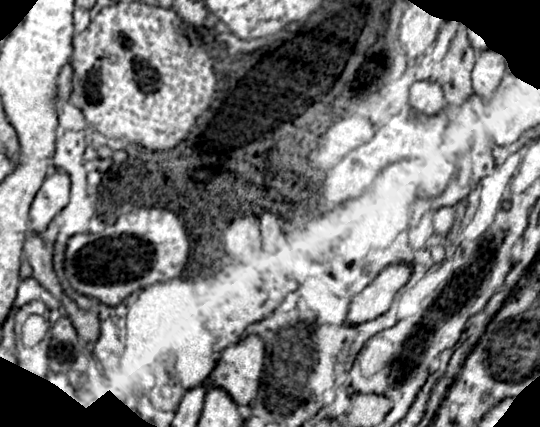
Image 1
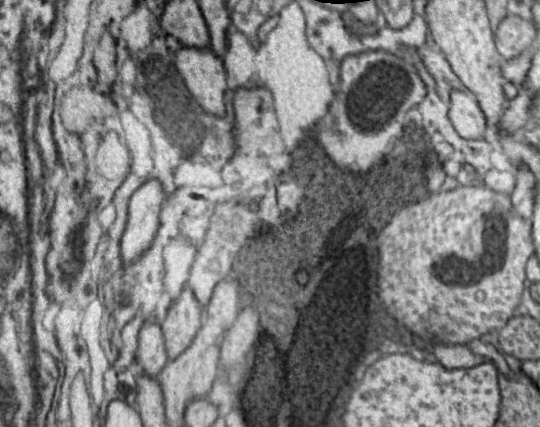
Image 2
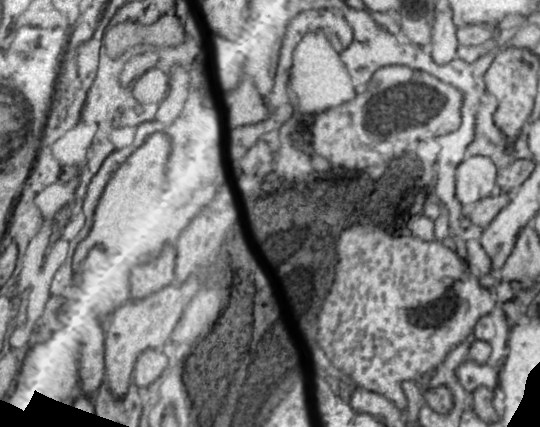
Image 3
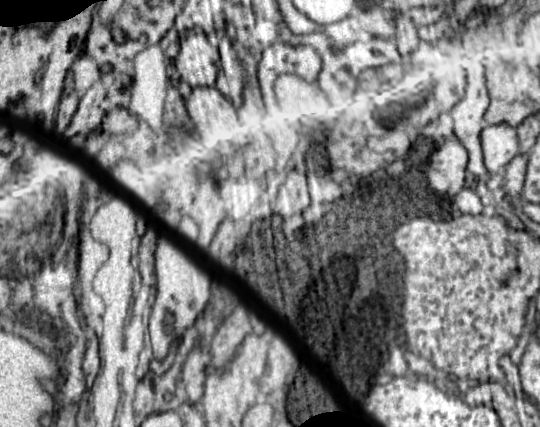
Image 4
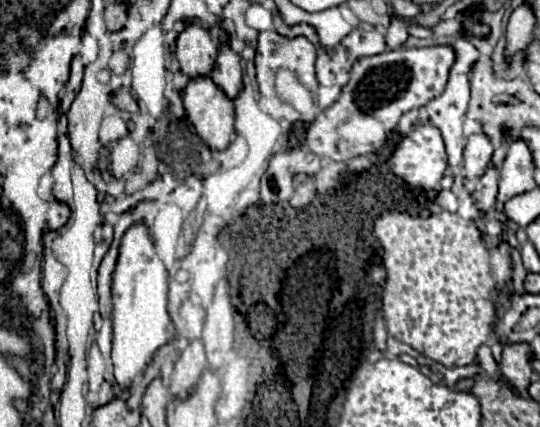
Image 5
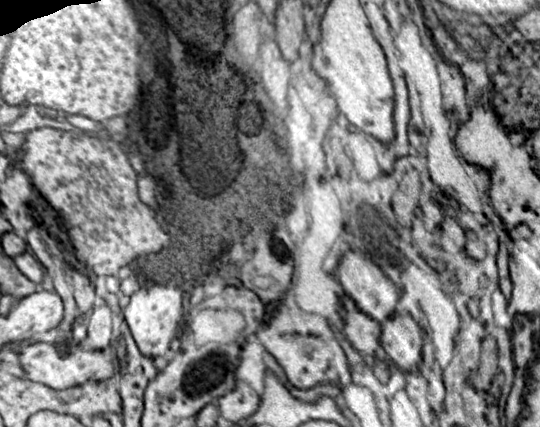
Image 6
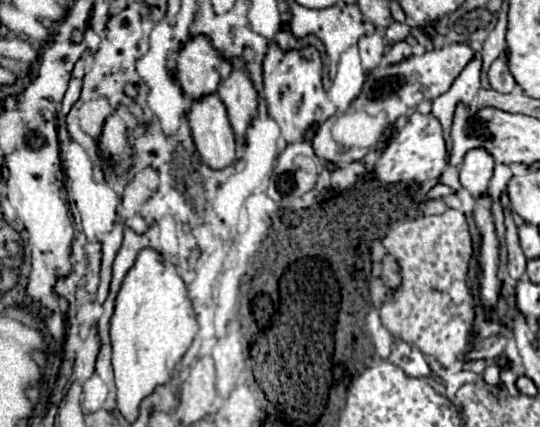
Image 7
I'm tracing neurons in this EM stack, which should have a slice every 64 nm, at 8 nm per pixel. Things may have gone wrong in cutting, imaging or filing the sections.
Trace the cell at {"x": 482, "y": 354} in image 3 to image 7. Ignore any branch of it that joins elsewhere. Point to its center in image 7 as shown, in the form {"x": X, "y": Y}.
{"x": 538, "y": 271}

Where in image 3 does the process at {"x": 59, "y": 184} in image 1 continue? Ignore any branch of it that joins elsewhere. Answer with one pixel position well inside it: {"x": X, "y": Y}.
{"x": 476, "y": 178}

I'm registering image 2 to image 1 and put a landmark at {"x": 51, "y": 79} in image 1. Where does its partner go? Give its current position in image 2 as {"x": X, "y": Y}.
{"x": 532, "y": 200}

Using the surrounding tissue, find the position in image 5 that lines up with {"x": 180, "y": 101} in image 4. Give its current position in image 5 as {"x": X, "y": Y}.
{"x": 176, "y": 82}

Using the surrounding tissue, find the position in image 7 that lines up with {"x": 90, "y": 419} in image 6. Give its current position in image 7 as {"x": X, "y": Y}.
{"x": 509, "y": 85}

